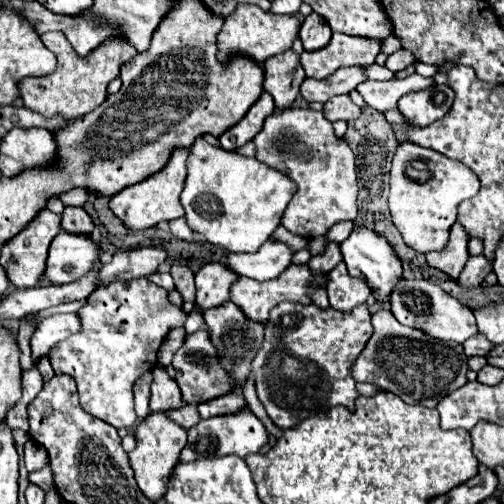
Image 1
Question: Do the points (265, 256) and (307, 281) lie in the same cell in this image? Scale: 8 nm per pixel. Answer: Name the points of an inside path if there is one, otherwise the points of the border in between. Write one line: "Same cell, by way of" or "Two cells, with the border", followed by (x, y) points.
Two cells, with the border (240, 277), (246, 276), (247, 278), (260, 281), (274, 280), (284, 272), (284, 269), (287, 269), (292, 264)

